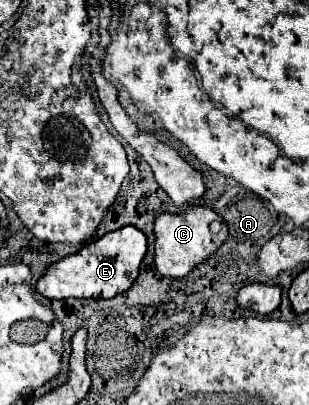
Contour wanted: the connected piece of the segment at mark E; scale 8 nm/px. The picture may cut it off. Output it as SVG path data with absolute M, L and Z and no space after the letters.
M122 226L84 246L80 252L50 264L44 276L36 282L36 290L50 300L114 298L116 294L126 292L134 284L146 248L146 236L140 230L136 230L134 226Z

